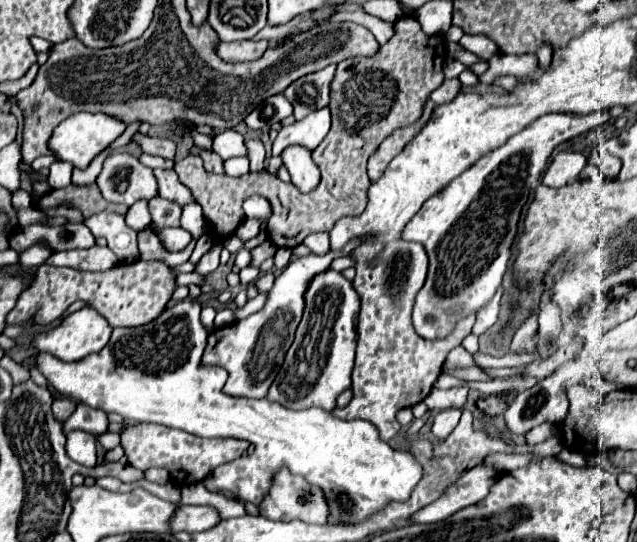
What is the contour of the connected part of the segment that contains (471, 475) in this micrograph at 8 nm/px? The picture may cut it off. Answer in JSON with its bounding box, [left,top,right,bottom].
[410,466,496,524]

